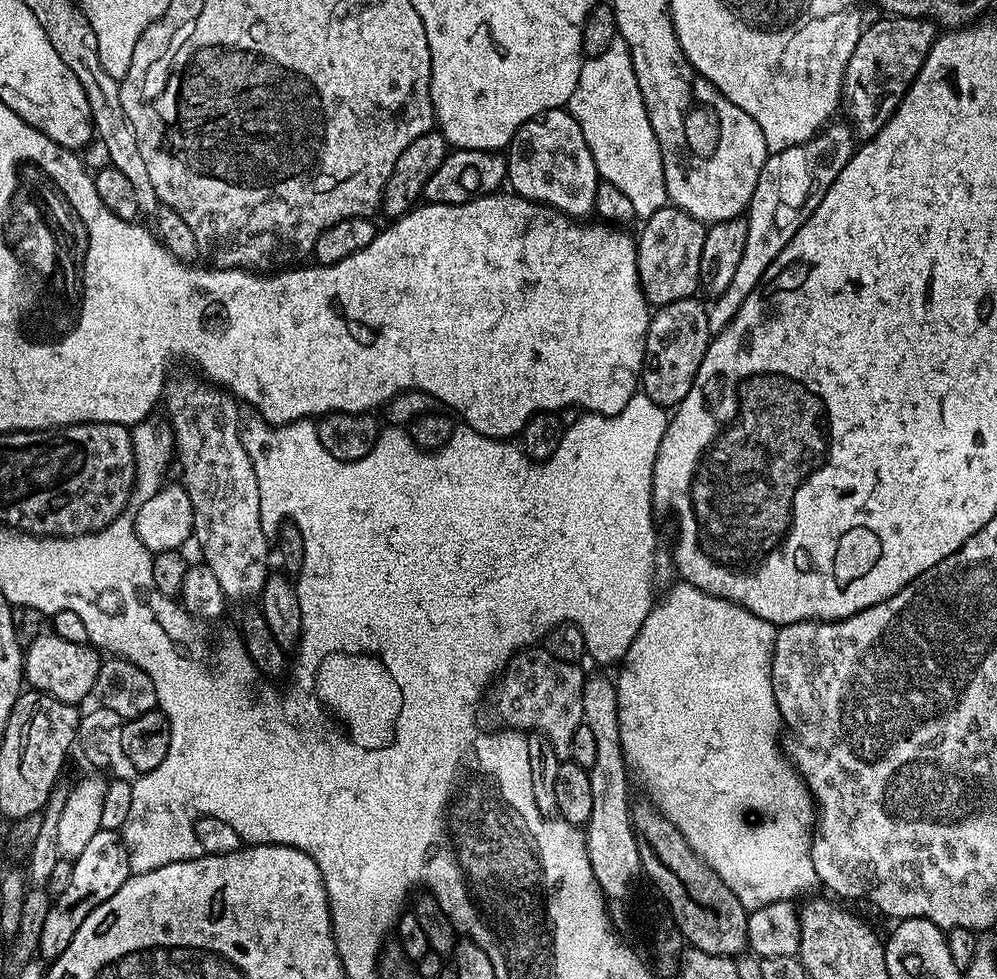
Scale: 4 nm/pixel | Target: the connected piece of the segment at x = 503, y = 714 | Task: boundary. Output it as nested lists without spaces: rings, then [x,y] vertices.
[[[528,646],[525,647],[523,650],[516,653],[515,656],[513,656],[512,660],[509,662],[508,665],[505,666],[504,671],[500,673],[498,679],[495,681],[494,684],[494,692],[496,688],[496,712],[498,715],[500,715],[500,720],[502,723],[501,725],[504,726],[512,726],[515,724],[512,724],[516,720],[516,716],[520,716],[520,724],[519,727],[524,730],[532,730],[528,728],[532,728],[537,724],[539,731],[544,734],[550,734],[550,739],[552,742],[552,745],[554,746],[554,750],[559,754],[560,757],[564,758],[568,756],[568,743],[572,741],[572,735],[574,734],[574,730],[578,730],[578,726],[580,724],[584,723],[583,718],[583,708],[582,708],[582,694],[583,694],[583,686],[584,681],[586,679],[586,672],[583,672],[582,669],[579,668],[576,664],[571,664],[568,660],[559,660],[558,657],[556,657],[557,653],[555,651],[549,650],[548,648],[544,646]]]

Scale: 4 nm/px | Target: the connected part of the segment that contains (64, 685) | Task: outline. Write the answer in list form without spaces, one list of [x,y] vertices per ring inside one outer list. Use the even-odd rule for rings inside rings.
[[[41,634],[26,645],[24,652],[24,680],[35,691],[46,692],[67,704],[83,705],[87,696],[93,695],[102,656],[93,645],[66,642],[54,634]]]

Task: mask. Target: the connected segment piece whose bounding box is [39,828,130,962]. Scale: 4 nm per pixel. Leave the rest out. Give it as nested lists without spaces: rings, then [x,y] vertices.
[[[101,828],[98,834],[94,834],[94,838],[90,838],[90,842],[82,849],[82,854],[71,861],[70,868],[72,873],[68,876],[64,893],[49,903],[46,922],[42,922],[39,955],[45,956],[45,961],[48,962],[60,957],[62,950],[70,946],[74,934],[78,934],[78,926],[82,926],[82,922],[86,922],[88,915],[102,906],[106,898],[114,898],[114,894],[118,894],[118,890],[122,890],[127,882],[130,869],[123,835],[119,831],[111,832]]]

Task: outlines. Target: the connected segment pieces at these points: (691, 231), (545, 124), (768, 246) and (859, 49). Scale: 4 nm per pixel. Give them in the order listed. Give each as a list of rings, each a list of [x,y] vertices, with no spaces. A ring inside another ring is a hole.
[[[666,206],[658,210],[658,214],[647,217],[643,221],[644,229],[636,240],[636,261],[638,262],[638,276],[649,305],[659,306],[690,300],[697,295],[700,286],[700,267],[702,266],[702,242],[706,242],[708,228],[698,218],[686,214],[681,208]]]
[[[564,108],[540,112],[514,134],[506,149],[508,158],[507,183],[517,196],[557,208],[573,218],[588,218],[596,211],[596,195],[601,179],[594,166],[594,154],[578,130],[578,122]]]
[[[832,122],[816,133],[812,139],[798,146],[790,146],[790,150],[782,150],[769,154],[762,166],[762,174],[758,174],[758,186],[754,186],[754,194],[748,203],[746,219],[746,246],[742,259],[734,273],[730,286],[711,301],[708,308],[708,325],[713,334],[721,332],[726,325],[742,310],[746,298],[758,286],[762,274],[766,274],[766,266],[786,250],[790,238],[798,234],[798,230],[818,210],[818,202],[826,198],[826,190],[838,178],[842,166],[850,162],[853,152],[858,147],[857,137],[847,123]]]
[[[891,14],[883,18],[861,31],[858,46],[854,46],[850,62],[846,62],[842,108],[848,111],[847,123],[860,138],[878,134],[886,126],[938,35],[937,25],[927,18]]]

